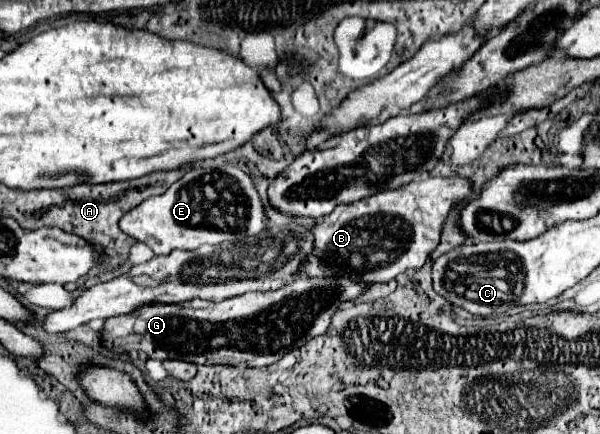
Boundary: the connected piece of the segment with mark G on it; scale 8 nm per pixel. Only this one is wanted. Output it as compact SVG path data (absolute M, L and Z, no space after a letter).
M300 277L268 293L244 293L212 303L192 299L184 303L144 305L124 317L106 319L104 345L118 353L144 351L150 359L182 359L196 365L246 365L266 367L288 351L324 335L338 305L362 295L370 285L348 277Z

